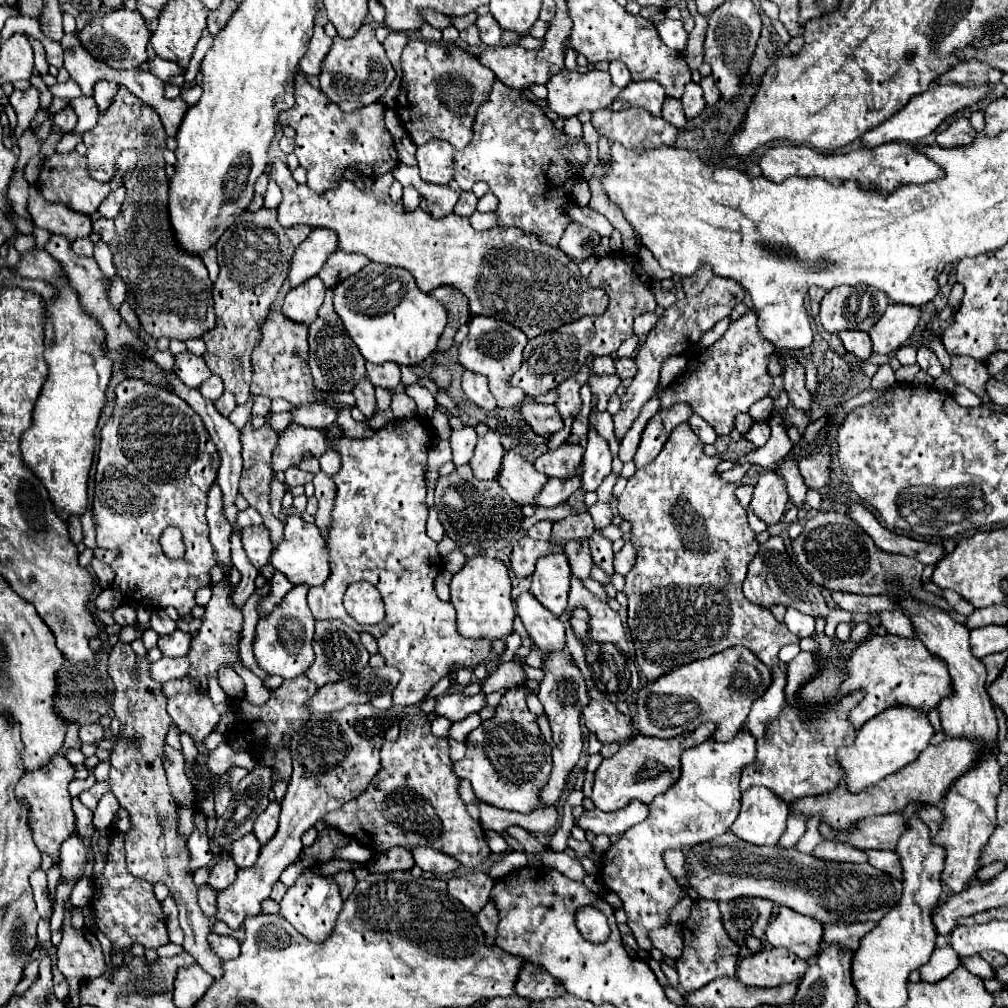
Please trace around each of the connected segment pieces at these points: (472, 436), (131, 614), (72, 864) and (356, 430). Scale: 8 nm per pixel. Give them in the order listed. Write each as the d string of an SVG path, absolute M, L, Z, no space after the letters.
M466 424L460 430L452 430L452 434L450 434L450 446L452 446L452 454L454 454L452 462L456 466L462 466L462 464L470 462L474 446L476 446L476 440L478 440L478 434L476 434L474 426Z
M118 606L114 610L114 620L120 626L134 626L136 624L136 610L132 606Z
M76 830L68 840L64 840L60 848L60 862L56 866L60 870L62 880L72 882L84 874L86 864L88 864L88 848L84 846L84 840Z
M340 406L340 412L338 412L338 418L336 418L336 424L344 430L344 436L348 438L368 438L372 436L376 430L370 428L370 424L364 420L364 422L356 422L352 416L350 416L351 408L348 406Z

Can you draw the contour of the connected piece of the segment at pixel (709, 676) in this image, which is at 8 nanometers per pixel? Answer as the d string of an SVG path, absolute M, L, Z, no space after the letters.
M732 646L710 658L680 666L640 688L636 698L636 728L642 736L674 738L692 732L698 724L712 722L716 724L712 740L728 742L744 726L752 702L766 692L770 682L772 676L766 664L748 648Z

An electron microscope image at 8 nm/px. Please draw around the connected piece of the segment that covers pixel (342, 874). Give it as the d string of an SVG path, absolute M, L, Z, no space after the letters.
M346 870L336 872L332 878L336 880L336 884L338 884L338 888L340 888L342 898L346 898L346 896L354 890L354 886L356 886L356 878L354 878L354 874L352 874L352 872L346 872Z

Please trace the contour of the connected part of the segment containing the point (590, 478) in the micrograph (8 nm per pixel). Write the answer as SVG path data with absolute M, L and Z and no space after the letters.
M590 424L588 426L588 444L584 452L584 462L582 462L582 486L586 492L596 490L602 480L610 474L610 446L608 442L598 434L598 430Z

